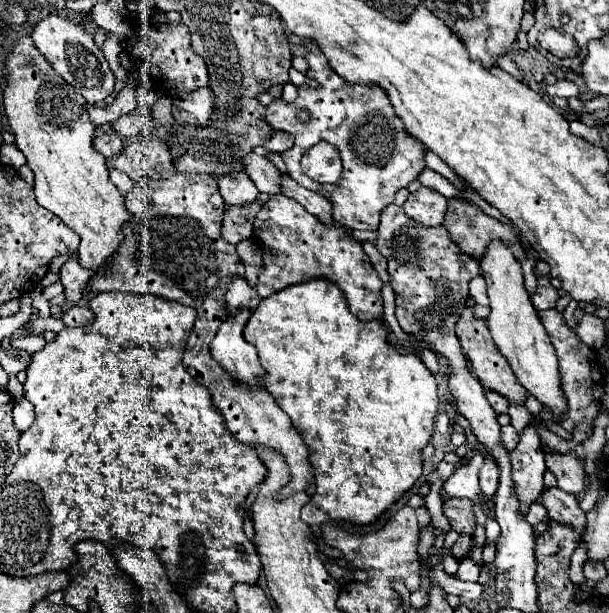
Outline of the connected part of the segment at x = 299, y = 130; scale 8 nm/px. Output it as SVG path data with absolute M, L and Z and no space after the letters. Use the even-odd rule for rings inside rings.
M303 40L303 46L307 48L305 60L309 64L305 76L313 78L319 88L303 84L298 88L297 100L293 104L283 104L281 100L275 100L275 106L267 106L269 124L275 130L279 128L295 136L295 148L281 154L289 168L289 176L307 190L319 192L328 198L332 204L333 220L337 220L345 228L377 230L379 216L393 202L395 192L407 188L425 168L423 158L427 154L427 148L405 130L403 120L395 114L387 94L377 84L351 86L351 82L339 78L339 74L331 70L327 58L313 40ZM299 110L307 110L309 120L299 120ZM319 140L327 140L343 154L343 185L339 180L329 190L331 192L325 191L323 184L305 176L299 166L303 152Z

